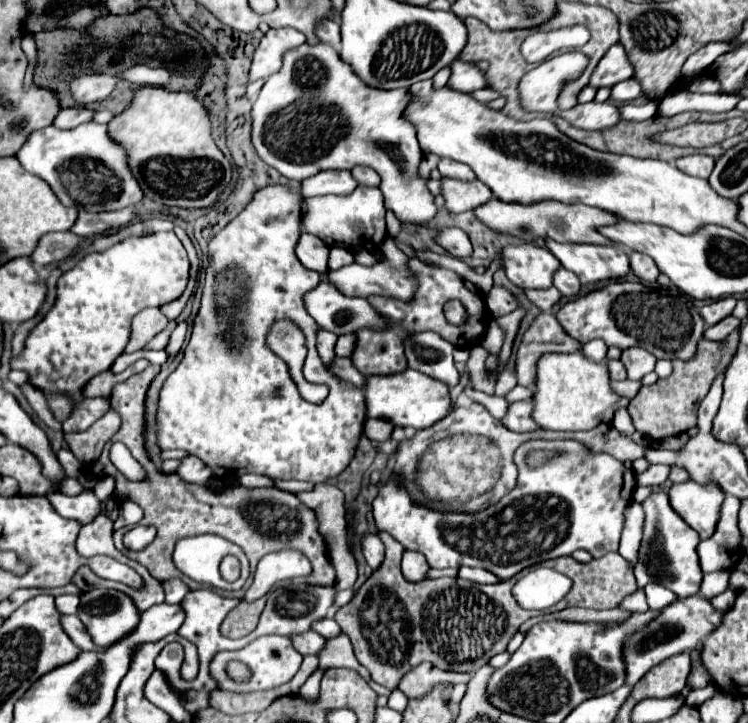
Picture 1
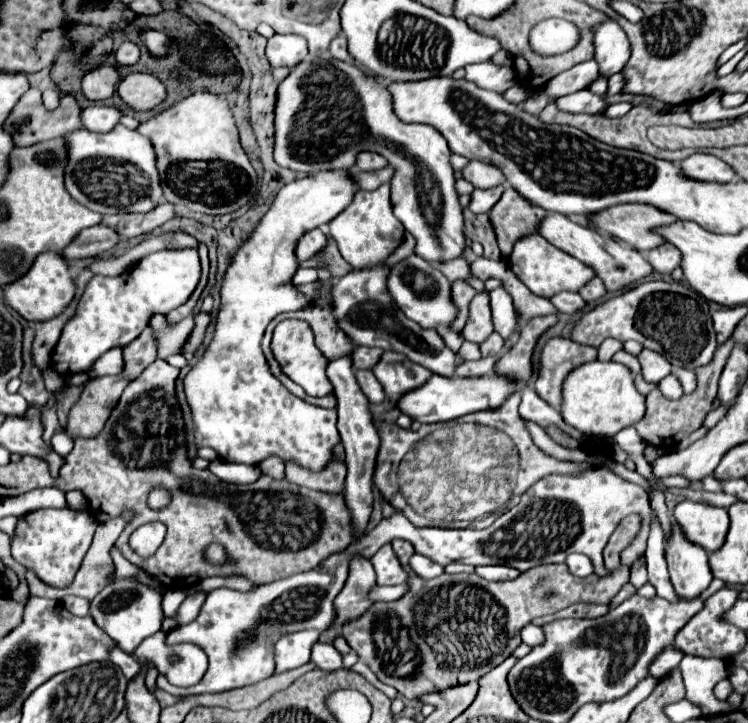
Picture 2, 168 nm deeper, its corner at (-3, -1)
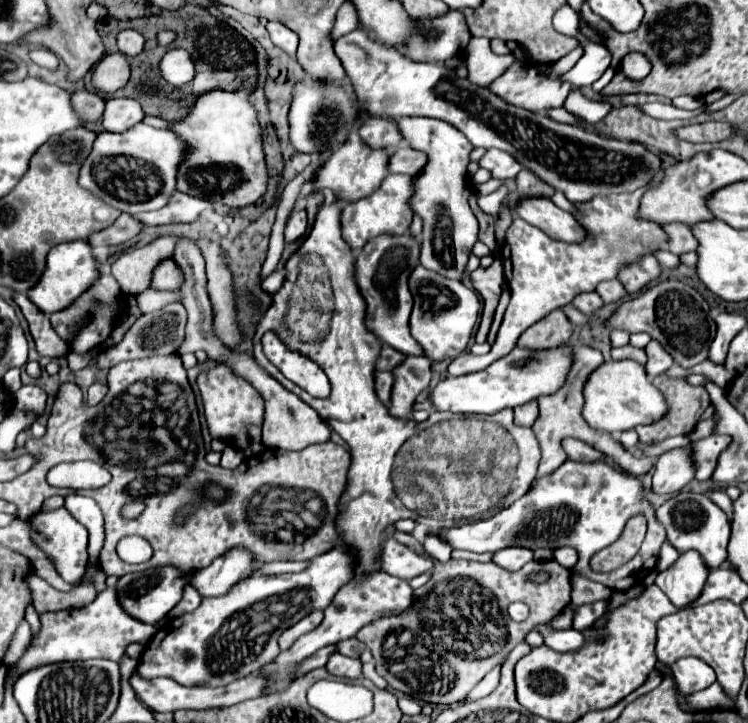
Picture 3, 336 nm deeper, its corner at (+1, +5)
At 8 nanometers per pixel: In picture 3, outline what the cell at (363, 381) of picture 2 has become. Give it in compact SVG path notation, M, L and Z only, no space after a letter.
M374 372L374 392L378 396L380 402L384 402L386 406L390 404L390 390L392 390L392 374L390 372Z

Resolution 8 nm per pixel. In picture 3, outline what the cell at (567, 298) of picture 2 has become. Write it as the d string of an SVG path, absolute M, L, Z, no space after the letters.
M584 292L584 294L578 294L574 300L572 300L572 306L578 308L582 314L592 314L596 312L604 302L600 300L600 296L596 292Z

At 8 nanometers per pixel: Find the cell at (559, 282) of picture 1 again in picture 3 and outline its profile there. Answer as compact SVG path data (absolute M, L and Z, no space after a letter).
M604 280L604 282L600 282L596 286L596 292L600 294L600 298L604 302L614 302L614 300L618 300L618 298L622 298L626 294L626 290L620 288L620 282L616 282L616 280Z

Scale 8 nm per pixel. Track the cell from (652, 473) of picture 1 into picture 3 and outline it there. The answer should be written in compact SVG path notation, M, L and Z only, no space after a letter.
M712 490L708 496L710 496L710 500L714 502L717 506L722 508L726 515L728 516L728 520L731 523L732 521L732 502L729 496L724 493L724 490Z

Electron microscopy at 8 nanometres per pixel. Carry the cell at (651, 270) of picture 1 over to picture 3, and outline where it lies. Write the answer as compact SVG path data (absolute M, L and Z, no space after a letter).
M668 224L664 226L664 232L668 234L668 250L676 256L684 252L696 250L696 238L692 238L690 226L684 224Z

